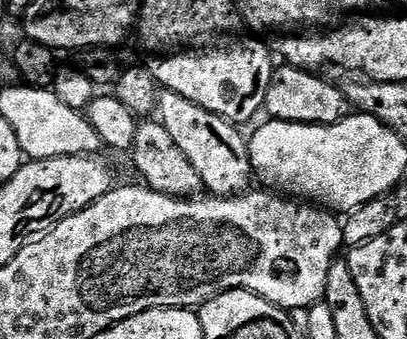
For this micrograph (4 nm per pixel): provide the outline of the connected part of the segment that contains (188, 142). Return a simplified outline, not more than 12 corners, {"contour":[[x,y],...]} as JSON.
{"contour":[[169,92],[156,114],[213,197],[251,189],[235,123]]}

